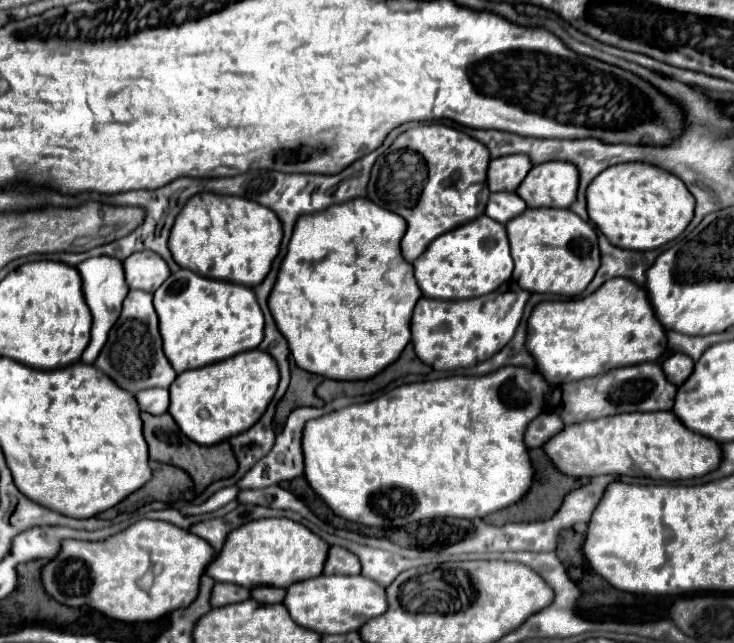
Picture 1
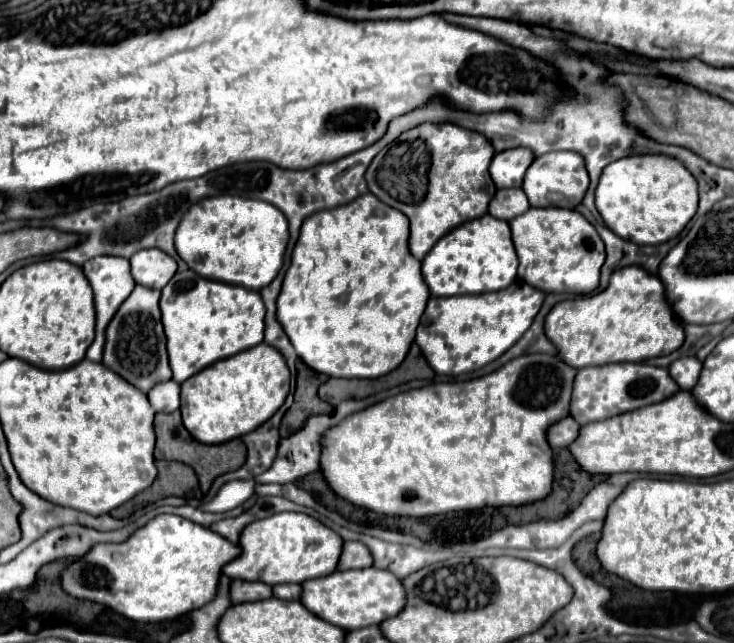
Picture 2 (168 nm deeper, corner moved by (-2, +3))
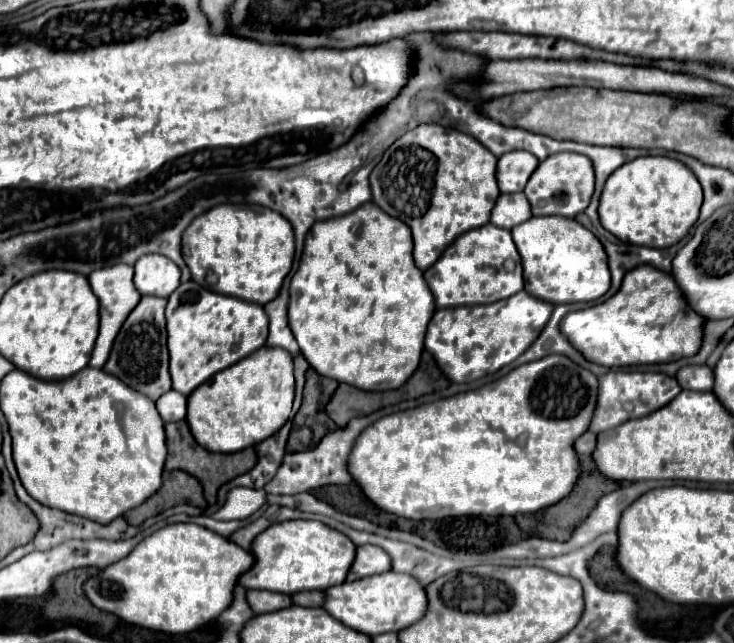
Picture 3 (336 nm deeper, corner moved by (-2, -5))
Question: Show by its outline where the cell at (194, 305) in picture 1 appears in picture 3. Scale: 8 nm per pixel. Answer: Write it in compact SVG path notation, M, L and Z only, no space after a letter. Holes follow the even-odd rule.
M196 281L178 285L168 297L165 317L168 321L169 372L174 389L186 397L214 373L260 349L268 337L268 317L262 305L208 291Z

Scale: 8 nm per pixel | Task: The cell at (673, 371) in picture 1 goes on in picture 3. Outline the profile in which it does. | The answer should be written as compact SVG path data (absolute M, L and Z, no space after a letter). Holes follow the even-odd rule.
M686 365L676 373L682 389L690 391L712 391L714 373L708 365Z

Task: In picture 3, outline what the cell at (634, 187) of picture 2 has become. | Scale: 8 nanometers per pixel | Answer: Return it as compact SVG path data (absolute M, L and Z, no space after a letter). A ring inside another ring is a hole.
M648 155L624 163L608 177L600 195L598 215L602 227L620 241L664 249L688 235L690 227L698 221L700 205L702 187L684 163Z

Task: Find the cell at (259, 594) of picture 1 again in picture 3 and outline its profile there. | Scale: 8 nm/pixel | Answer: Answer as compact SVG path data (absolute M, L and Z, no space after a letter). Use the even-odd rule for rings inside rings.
M300 591L292 595L292 605L300 605L300 607L320 607L322 601L324 601L322 591Z

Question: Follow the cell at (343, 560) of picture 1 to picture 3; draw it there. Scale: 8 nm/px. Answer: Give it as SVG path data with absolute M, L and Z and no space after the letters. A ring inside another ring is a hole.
M362 545L356 549L356 559L348 571L346 581L356 581L362 577L378 575L390 569L390 557L384 549L376 545Z

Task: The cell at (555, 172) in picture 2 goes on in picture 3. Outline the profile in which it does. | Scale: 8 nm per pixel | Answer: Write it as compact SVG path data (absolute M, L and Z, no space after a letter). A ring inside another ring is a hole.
M556 153L542 161L532 173L524 195L532 205L532 215L562 215L562 217L576 217L584 211L590 203L594 193L594 169L588 157L578 153Z

